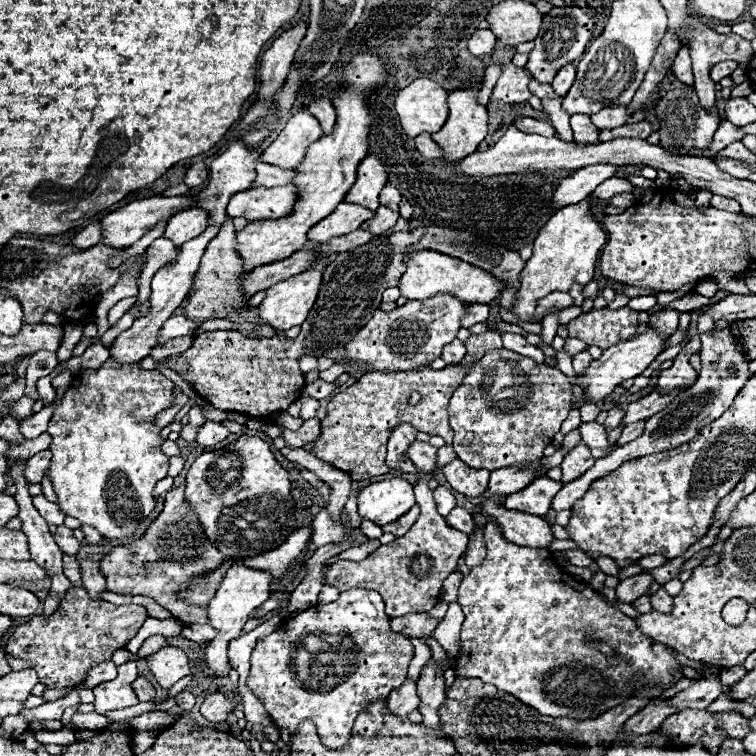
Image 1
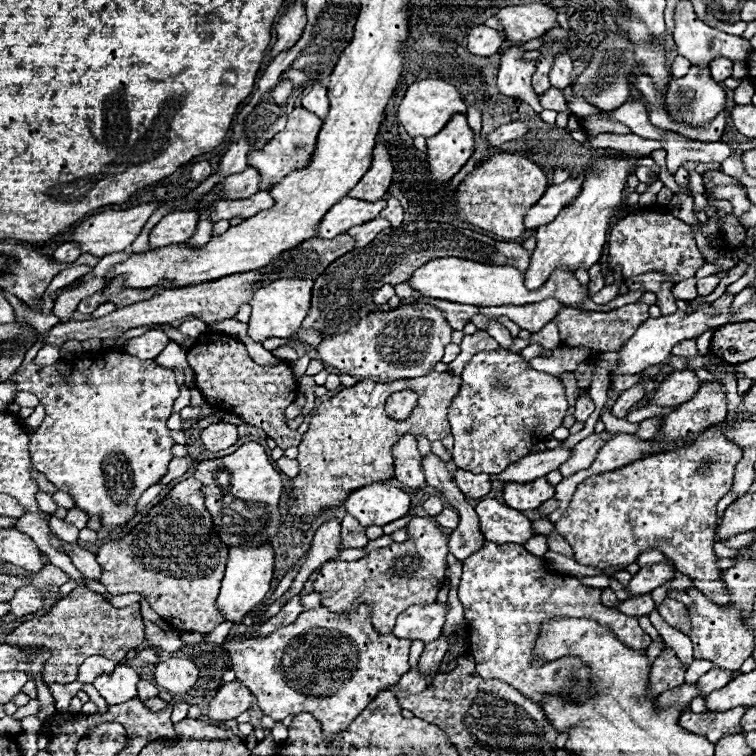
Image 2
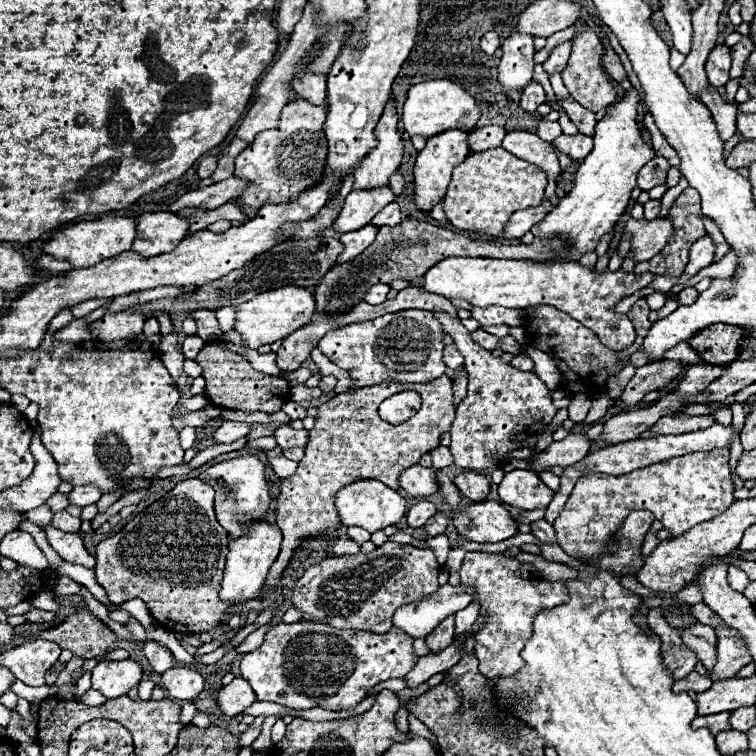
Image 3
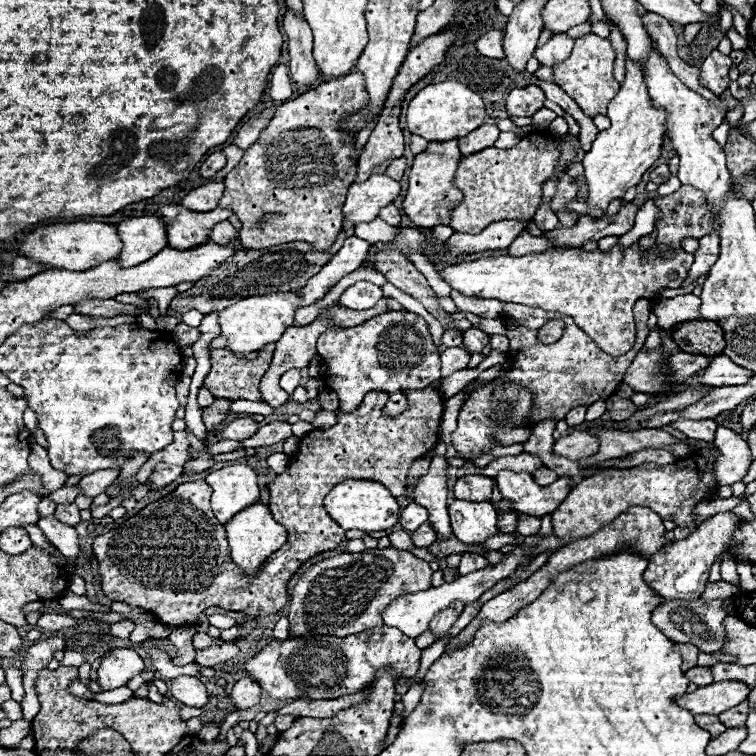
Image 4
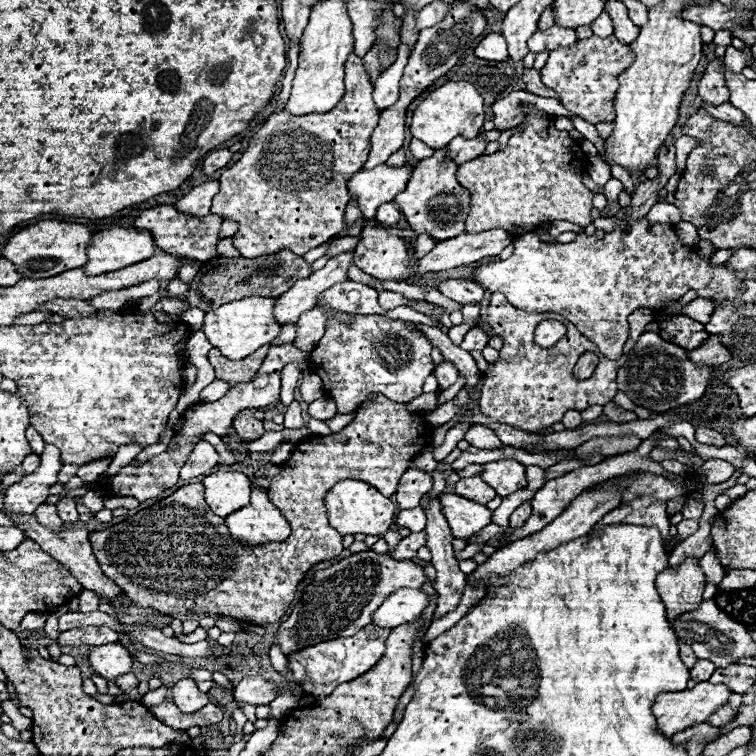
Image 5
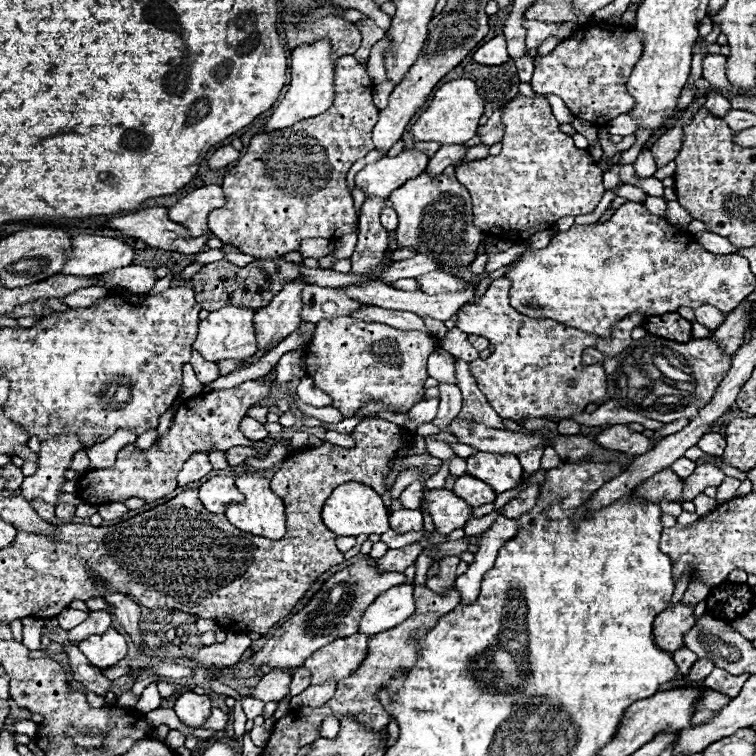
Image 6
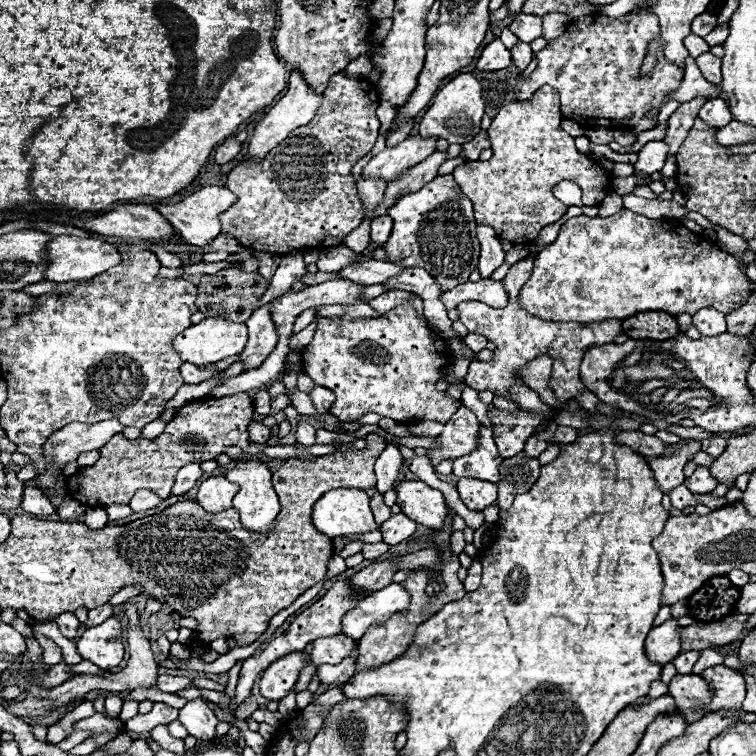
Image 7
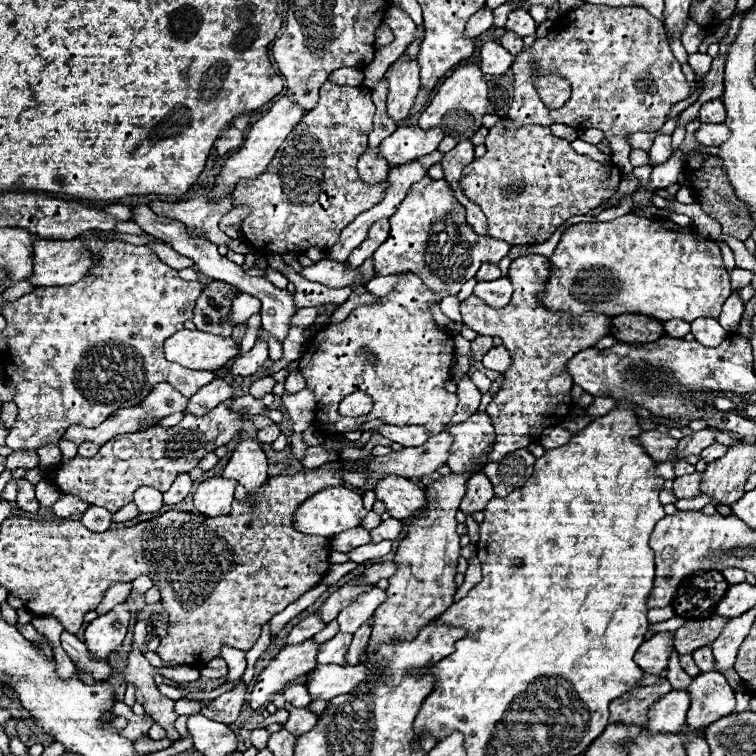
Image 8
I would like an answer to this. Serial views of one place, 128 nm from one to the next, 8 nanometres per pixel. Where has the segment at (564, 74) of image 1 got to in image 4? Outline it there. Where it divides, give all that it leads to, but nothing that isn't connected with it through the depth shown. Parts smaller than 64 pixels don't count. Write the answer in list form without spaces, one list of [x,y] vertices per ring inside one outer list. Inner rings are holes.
[[[566,34],[552,36],[544,46],[538,46],[534,50],[534,58],[538,58],[542,66],[556,66],[568,60],[568,56],[572,54],[572,48],[574,48],[574,38]]]

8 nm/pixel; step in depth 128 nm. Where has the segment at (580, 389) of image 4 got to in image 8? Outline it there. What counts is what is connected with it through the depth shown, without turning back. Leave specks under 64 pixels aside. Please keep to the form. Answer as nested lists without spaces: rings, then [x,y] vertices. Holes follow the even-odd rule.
[[[528,254],[512,260],[508,278],[512,280],[514,294],[508,306],[500,310],[492,310],[486,302],[476,296],[470,296],[460,302],[462,324],[472,328],[476,334],[484,332],[484,336],[500,336],[504,348],[512,356],[512,370],[508,370],[506,382],[502,390],[488,404],[486,414],[490,416],[496,428],[496,440],[490,452],[490,460],[496,462],[504,458],[508,452],[516,452],[526,448],[532,442],[538,442],[540,432],[544,428],[556,426],[566,412],[556,412],[558,406],[572,404],[572,378],[568,376],[566,364],[580,350],[594,346],[598,340],[610,334],[610,316],[586,312],[582,316],[562,314],[562,312],[546,312],[538,302],[540,292],[549,278],[549,262],[546,256]]]

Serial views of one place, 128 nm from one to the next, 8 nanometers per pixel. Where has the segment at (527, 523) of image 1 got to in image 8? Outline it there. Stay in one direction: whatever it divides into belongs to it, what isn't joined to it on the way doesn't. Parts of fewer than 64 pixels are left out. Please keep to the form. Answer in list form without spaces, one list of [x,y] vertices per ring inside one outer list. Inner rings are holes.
[[[386,476],[372,486],[376,498],[386,504],[392,518],[404,520],[420,516],[426,510],[426,490],[402,476]]]

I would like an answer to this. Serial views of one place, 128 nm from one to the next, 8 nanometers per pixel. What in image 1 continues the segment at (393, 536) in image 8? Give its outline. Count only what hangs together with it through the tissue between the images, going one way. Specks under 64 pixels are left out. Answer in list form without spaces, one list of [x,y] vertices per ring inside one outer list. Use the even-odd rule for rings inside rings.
[[[438,486],[434,490],[434,500],[438,504],[438,512],[442,516],[448,516],[448,512],[452,512],[452,508],[456,508],[456,498],[452,496],[452,492],[444,486]]]

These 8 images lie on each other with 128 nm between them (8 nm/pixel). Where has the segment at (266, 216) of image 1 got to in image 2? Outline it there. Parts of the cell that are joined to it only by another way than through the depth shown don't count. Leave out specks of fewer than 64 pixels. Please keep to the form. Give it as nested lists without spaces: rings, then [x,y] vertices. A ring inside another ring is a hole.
[[[268,190],[258,192],[256,196],[244,198],[244,200],[218,200],[212,204],[212,220],[232,220],[232,218],[252,218],[262,210],[268,210],[274,206],[274,198]]]

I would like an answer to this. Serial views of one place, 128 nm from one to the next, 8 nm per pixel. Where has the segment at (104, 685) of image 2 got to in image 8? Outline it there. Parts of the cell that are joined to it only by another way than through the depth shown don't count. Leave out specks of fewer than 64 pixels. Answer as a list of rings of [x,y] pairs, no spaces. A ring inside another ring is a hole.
[[[126,602],[118,604],[108,614],[92,620],[84,632],[84,644],[92,654],[92,658],[110,660],[118,652],[128,632],[128,624],[130,624],[130,610]]]

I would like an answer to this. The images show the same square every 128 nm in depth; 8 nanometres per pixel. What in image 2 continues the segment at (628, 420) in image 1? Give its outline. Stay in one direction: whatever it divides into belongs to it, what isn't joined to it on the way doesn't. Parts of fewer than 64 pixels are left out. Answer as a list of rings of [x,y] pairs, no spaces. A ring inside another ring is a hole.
[[[692,370],[672,372],[664,382],[660,382],[660,386],[652,394],[652,398],[646,402],[646,406],[648,404],[656,404],[656,406],[684,404],[696,394],[698,388],[700,388],[700,380],[696,378],[696,374]]]

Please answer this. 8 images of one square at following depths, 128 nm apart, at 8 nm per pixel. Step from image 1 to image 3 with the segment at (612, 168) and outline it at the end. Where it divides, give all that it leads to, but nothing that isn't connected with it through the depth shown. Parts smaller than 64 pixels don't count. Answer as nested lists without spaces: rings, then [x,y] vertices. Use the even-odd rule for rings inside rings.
[[[544,198],[540,206],[536,208],[526,208],[526,210],[520,210],[516,214],[510,216],[508,224],[506,224],[506,230],[504,230],[504,236],[502,238],[522,238],[526,232],[530,232],[530,228],[538,222],[544,220],[544,216],[554,208],[554,204]]]

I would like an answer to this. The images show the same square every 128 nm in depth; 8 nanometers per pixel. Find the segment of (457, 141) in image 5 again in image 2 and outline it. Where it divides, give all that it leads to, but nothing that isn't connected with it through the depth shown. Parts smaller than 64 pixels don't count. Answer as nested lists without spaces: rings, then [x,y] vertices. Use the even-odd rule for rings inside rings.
[[[514,120],[514,122],[508,122],[508,124],[502,124],[500,128],[496,128],[492,134],[488,134],[488,142],[492,148],[498,148],[502,146],[504,142],[508,140],[518,140],[522,136],[528,134],[528,126],[526,122],[522,120]]]

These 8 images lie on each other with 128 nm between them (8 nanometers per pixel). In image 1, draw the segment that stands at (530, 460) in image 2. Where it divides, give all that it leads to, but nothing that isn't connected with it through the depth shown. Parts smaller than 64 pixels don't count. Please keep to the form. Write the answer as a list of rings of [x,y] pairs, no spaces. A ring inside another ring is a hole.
[[[534,462],[532,466],[512,466],[512,468],[500,468],[496,472],[490,474],[490,484],[486,488],[486,492],[490,494],[502,494],[508,496],[512,492],[518,492],[522,488],[526,488],[536,474],[536,468],[540,466],[540,462]]]

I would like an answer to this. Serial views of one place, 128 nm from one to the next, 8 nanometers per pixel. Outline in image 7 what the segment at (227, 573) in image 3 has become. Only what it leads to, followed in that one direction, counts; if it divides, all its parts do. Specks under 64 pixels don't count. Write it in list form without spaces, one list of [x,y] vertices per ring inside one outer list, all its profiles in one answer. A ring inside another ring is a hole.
[[[248,458],[244,462],[238,462],[238,466],[232,468],[226,474],[226,478],[240,484],[240,490],[234,496],[234,508],[240,514],[242,526],[252,532],[258,532],[258,534],[270,534],[274,528],[274,522],[280,514],[280,500],[272,488],[272,472],[266,468],[266,464],[260,462],[258,458]]]

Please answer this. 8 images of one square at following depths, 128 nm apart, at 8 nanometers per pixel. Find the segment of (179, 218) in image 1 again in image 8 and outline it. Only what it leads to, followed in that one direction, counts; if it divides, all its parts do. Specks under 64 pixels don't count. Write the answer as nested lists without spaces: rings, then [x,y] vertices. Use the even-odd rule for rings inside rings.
[[[80,238],[72,240],[34,240],[34,286],[76,284],[94,266],[92,252]]]

